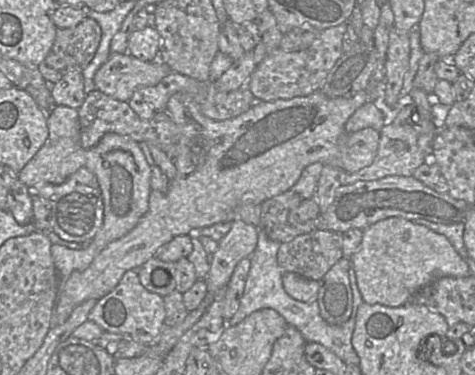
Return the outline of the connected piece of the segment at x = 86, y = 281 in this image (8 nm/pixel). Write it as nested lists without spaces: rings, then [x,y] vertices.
[[[366,89],[352,98],[329,98],[317,90],[308,96],[288,100],[255,102],[247,112],[232,119],[217,121],[202,114],[192,95],[184,92],[173,94],[165,110],[180,131],[177,154],[172,159],[176,167],[175,178],[169,181],[167,192],[151,190],[147,212],[129,233],[109,243],[87,269],[72,272],[61,286],[51,317],[51,327],[63,324],[74,308],[84,301],[99,300],[110,293],[126,271],[137,270],[176,236],[194,234],[202,228],[225,223],[226,216],[240,204],[262,204],[290,190],[308,165],[320,162],[348,173],[371,165],[377,156],[380,132],[371,127],[353,133],[345,131],[347,120],[367,102],[374,101],[369,101]]]

